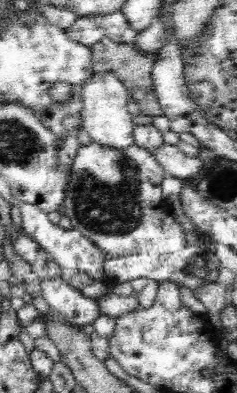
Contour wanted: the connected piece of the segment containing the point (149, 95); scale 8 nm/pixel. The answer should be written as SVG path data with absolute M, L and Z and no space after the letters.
M107 36L100 39L90 48L92 53L92 71L113 71L126 84L130 98L135 99L139 104L143 115L155 115L155 117L162 115L161 106L153 89L153 80L151 79L151 69L155 59L157 59L157 52L139 52L133 44L119 43L109 39Z

